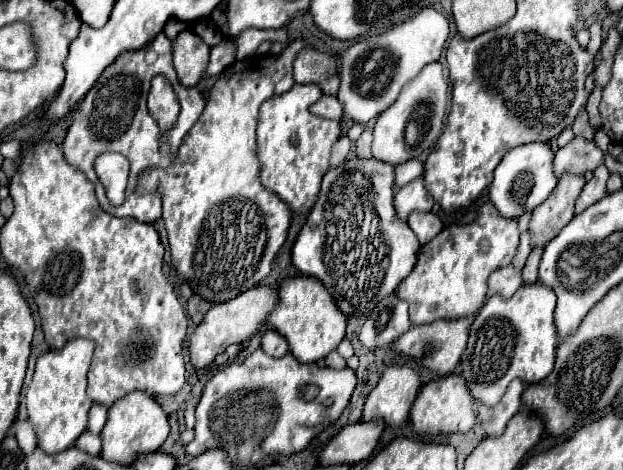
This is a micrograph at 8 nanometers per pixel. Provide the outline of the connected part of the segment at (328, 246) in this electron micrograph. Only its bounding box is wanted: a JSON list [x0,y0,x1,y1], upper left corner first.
[292,158,420,316]

